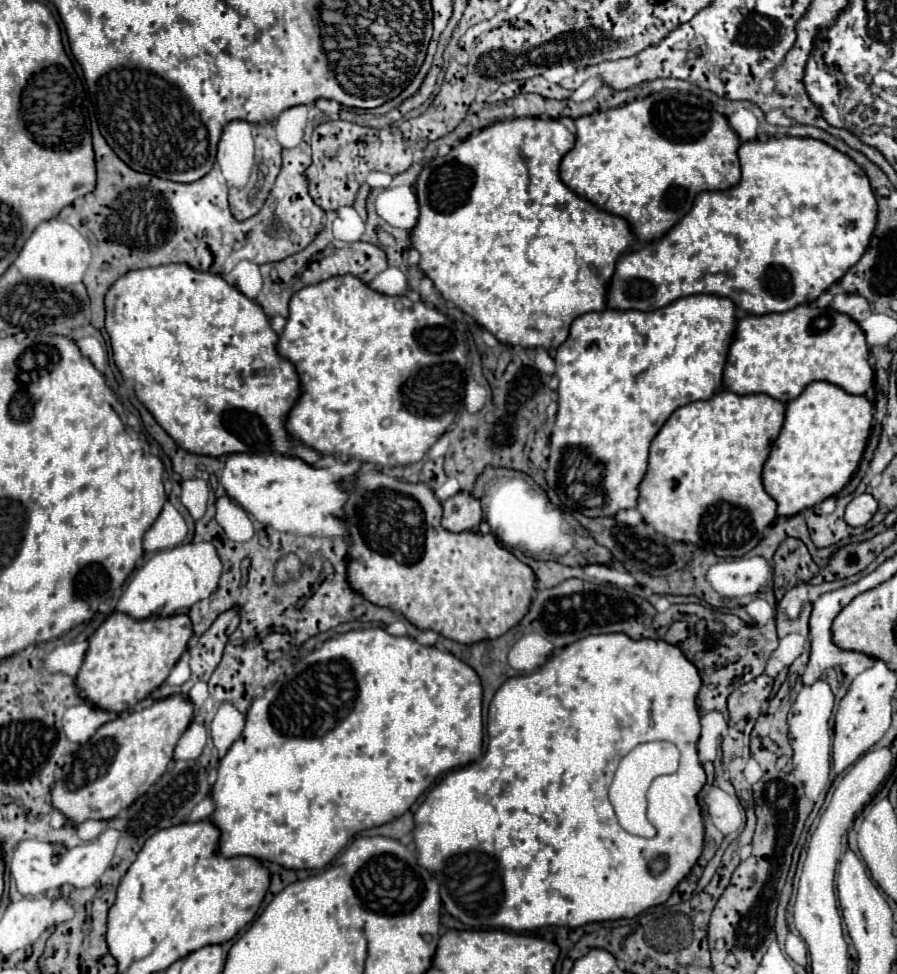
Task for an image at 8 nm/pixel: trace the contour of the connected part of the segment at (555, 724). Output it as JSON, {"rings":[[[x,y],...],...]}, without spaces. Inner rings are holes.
{"rings":[[[600,634],[600,636],[586,636],[582,640],[576,640],[574,644],[562,648],[560,654],[552,656],[544,666],[540,666],[532,674],[512,676],[508,678],[498,692],[494,694],[490,708],[488,708],[488,748],[478,762],[456,768],[448,772],[426,796],[426,800],[420,804],[420,808],[414,814],[414,844],[418,850],[418,864],[426,868],[440,884],[440,900],[442,906],[458,918],[462,924],[470,928],[482,928],[482,926],[494,926],[494,928],[508,928],[514,932],[534,930],[542,926],[584,926],[590,922],[602,922],[602,920],[620,920],[620,918],[634,918],[640,912],[658,906],[666,902],[672,894],[672,890],[678,886],[678,882],[690,872],[690,868],[696,864],[702,846],[704,846],[704,824],[700,806],[696,800],[696,794],[706,784],[704,768],[698,760],[696,742],[700,738],[700,716],[696,706],[696,694],[700,688],[700,676],[694,664],[686,660],[682,650],[678,646],[672,646],[664,640],[630,640],[626,634]],[[582,716],[590,716],[590,724],[582,724]],[[654,728],[654,736],[648,732]],[[646,740],[656,742],[672,742],[680,750],[680,766],[670,776],[660,776],[655,779],[647,792],[647,818],[655,826],[654,838],[640,838],[630,836],[624,832],[624,828],[616,822],[614,808],[608,800],[608,788],[614,776],[614,770],[618,768],[618,762],[638,744]]]}

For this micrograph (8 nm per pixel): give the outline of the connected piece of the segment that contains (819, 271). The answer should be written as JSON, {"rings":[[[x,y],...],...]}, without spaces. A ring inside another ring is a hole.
{"rings":[[[780,136],[766,142],[742,142],[738,158],[742,178],[736,186],[722,192],[700,192],[692,210],[662,238],[618,258],[612,280],[606,284],[608,308],[658,310],[682,296],[716,294],[730,298],[748,314],[786,312],[814,302],[862,258],[878,208],[866,174],[850,156],[822,140]]]}

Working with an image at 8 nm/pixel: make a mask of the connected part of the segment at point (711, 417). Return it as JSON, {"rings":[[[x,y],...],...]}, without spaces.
{"rings":[[[720,390],[710,400],[690,402],[678,408],[654,436],[648,470],[638,484],[636,510],[644,522],[666,538],[698,544],[722,558],[748,554],[776,518],[776,502],[762,486],[762,466],[768,458],[770,444],[780,434],[784,412],[784,404],[766,394],[740,396],[730,390]]]}

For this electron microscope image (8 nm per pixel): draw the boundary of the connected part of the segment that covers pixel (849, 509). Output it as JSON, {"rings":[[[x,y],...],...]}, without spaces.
{"rings":[[[860,494],[846,506],[846,522],[850,526],[864,526],[876,512],[878,502],[872,494]]]}

